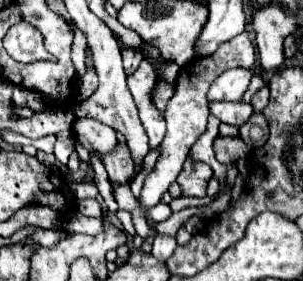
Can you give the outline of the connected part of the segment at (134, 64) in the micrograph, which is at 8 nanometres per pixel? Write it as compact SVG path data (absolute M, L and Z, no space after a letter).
M123 47L121 53L123 53L125 73L131 75L139 67L139 63L143 61L143 53L141 53L141 49L135 49L135 47Z

